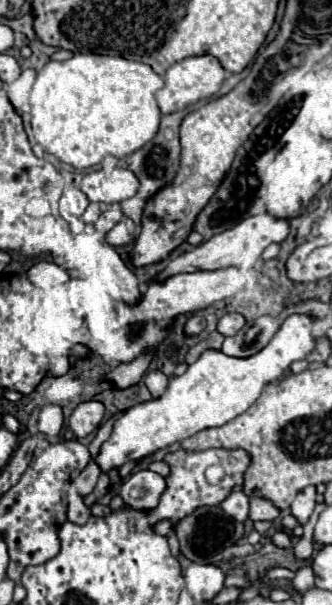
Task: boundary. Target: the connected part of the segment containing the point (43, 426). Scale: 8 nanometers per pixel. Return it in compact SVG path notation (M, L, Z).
M46 405L40 409L40 419L38 419L38 431L44 433L46 437L54 437L62 429L62 409L58 405Z

